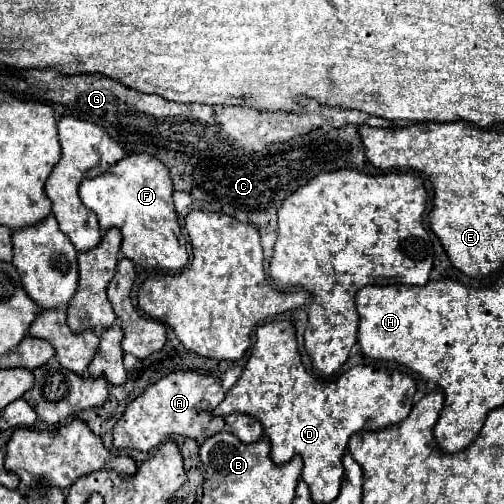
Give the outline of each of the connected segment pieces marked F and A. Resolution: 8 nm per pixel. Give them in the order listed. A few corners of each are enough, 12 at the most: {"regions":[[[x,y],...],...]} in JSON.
{"regions":[[[129,154],[79,186],[145,270],[189,254],[169,168]],[[163,376],[113,426],[115,448],[149,452],[173,434],[257,442],[249,414],[215,416],[221,380]]]}

